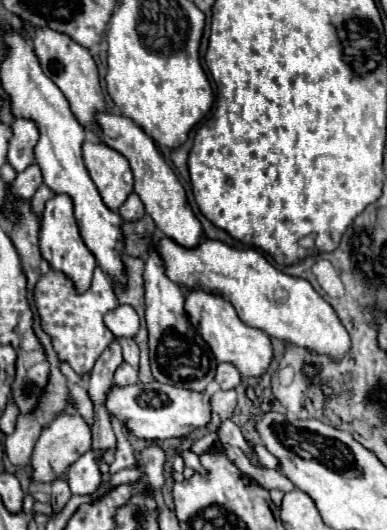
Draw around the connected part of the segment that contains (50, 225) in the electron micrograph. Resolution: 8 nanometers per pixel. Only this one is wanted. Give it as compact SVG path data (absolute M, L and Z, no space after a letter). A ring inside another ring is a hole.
M56 194L52 200L46 202L46 208L42 212L42 228L40 228L40 252L52 270L62 272L74 284L74 290L78 294L90 288L92 274L96 268L96 258L92 256L92 252L86 248L84 240L80 238L78 224L72 212L72 200L64 194Z

